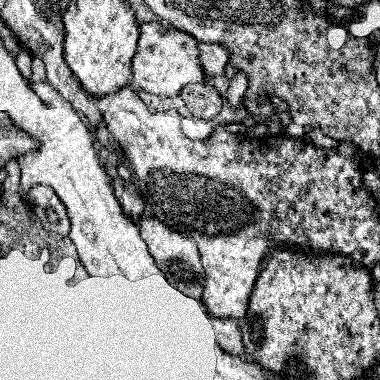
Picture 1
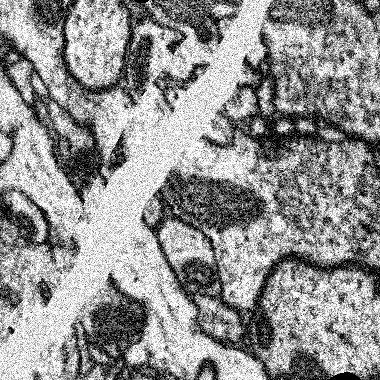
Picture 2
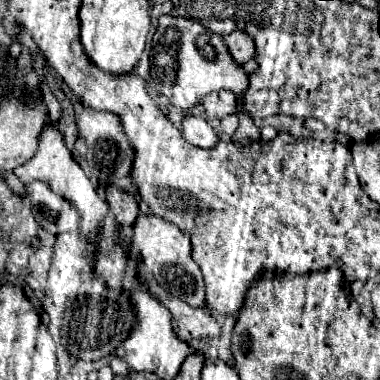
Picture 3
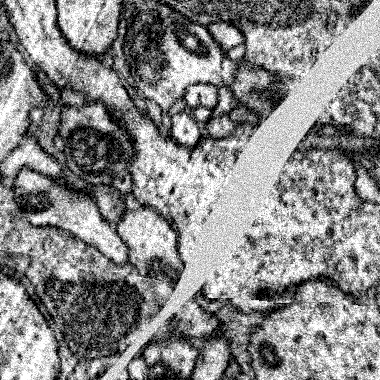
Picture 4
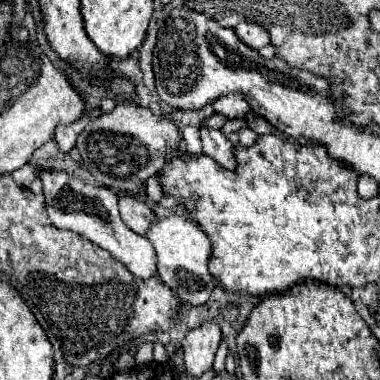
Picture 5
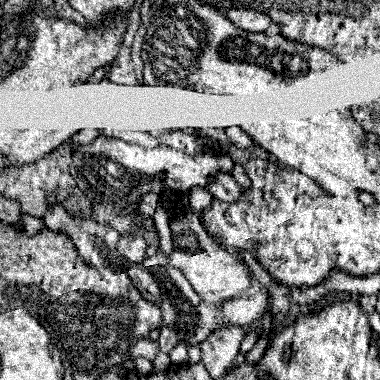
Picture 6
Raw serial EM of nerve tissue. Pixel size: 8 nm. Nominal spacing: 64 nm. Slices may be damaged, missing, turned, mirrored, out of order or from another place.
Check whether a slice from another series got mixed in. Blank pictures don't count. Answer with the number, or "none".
none

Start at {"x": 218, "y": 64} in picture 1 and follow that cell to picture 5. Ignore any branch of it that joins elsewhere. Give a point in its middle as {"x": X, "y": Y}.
{"x": 252, "y": 36}

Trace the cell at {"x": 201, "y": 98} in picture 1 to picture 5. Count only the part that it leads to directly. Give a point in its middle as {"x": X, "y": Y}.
{"x": 233, "y": 106}

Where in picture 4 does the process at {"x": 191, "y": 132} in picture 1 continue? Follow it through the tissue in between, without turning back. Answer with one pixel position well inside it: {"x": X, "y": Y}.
{"x": 185, "y": 131}

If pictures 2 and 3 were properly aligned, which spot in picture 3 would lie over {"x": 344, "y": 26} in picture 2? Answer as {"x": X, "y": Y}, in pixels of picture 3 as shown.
{"x": 323, "y": 30}

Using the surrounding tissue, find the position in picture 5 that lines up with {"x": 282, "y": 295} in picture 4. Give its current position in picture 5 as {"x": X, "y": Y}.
{"x": 284, "y": 288}

